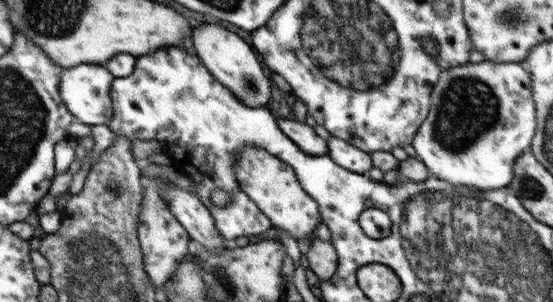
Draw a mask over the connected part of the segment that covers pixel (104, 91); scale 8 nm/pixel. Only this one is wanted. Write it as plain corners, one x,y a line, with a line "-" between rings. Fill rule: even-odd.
81,64
72,68
64,68
59,79
59,94
65,107
81,123
88,126
105,125
113,117
111,101
111,83
114,75
103,65

